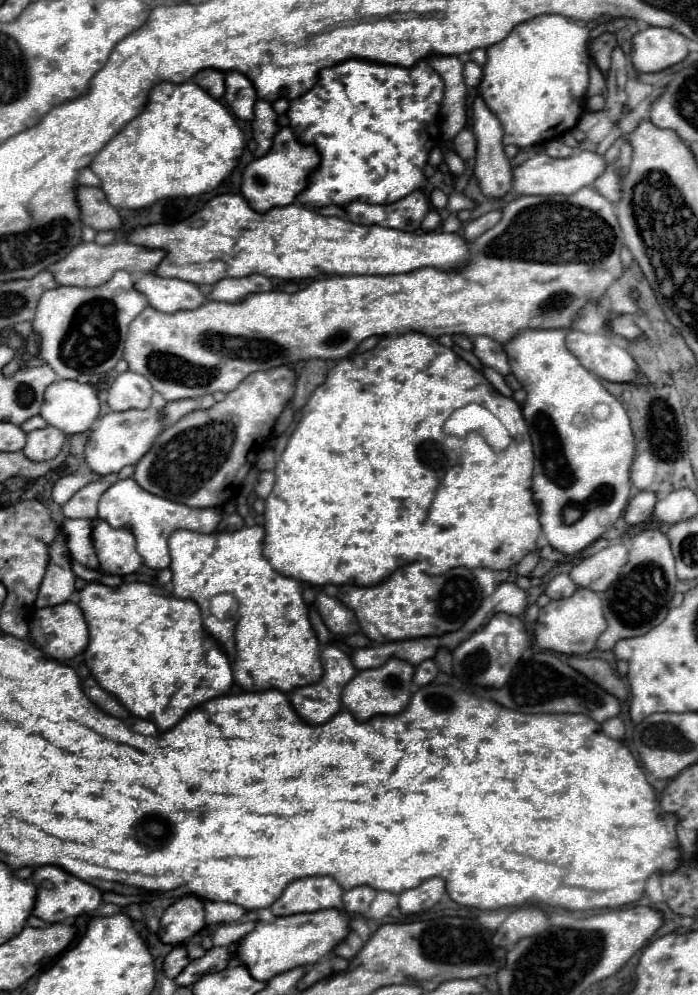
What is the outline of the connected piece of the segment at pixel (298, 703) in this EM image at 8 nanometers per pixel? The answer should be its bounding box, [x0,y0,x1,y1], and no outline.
[289,645,357,725]

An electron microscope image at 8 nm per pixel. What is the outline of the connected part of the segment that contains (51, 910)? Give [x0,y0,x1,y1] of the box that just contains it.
[31,865,103,923]

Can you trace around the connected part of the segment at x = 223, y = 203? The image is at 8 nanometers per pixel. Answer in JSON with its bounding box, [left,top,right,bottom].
[125,195,469,285]

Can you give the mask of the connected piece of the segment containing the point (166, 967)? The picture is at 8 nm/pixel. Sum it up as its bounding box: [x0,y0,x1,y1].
[163,945,189,979]

